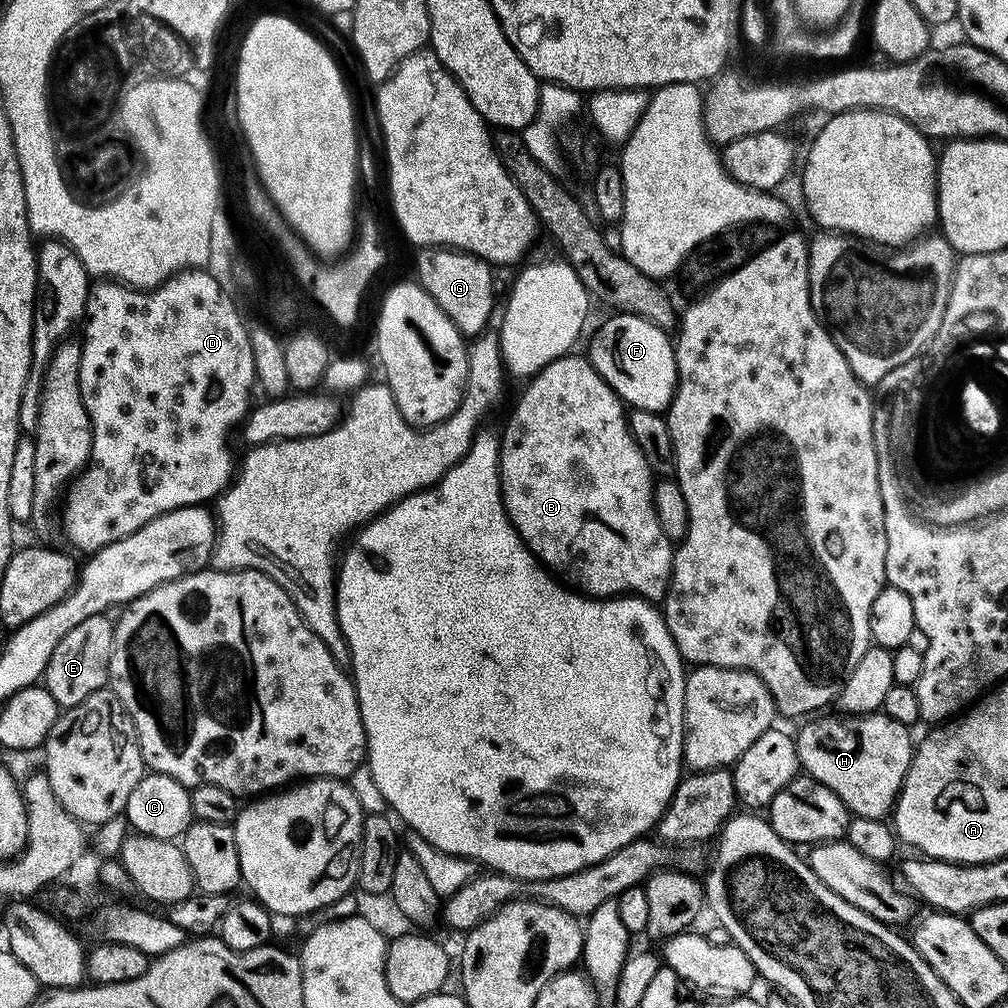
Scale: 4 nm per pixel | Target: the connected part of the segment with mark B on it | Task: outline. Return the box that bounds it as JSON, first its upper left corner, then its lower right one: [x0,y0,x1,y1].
[500,354,673,602]

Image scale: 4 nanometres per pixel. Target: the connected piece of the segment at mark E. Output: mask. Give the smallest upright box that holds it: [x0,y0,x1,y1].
[42,614,116,709]

